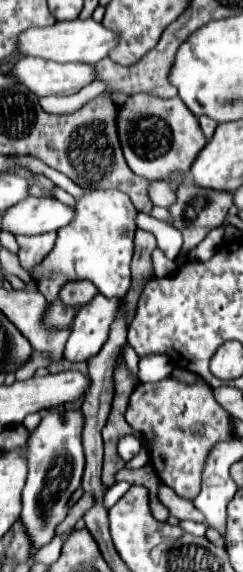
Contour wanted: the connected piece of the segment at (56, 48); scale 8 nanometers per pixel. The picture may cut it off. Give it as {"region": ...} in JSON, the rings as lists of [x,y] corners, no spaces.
{"region":[[[93,18],[87,20],[69,20],[55,22],[47,28],[31,28],[19,36],[19,54],[23,56],[39,56],[55,62],[89,62],[97,64],[101,58],[107,58],[109,52],[119,44],[119,34],[105,28],[101,22]]]}

